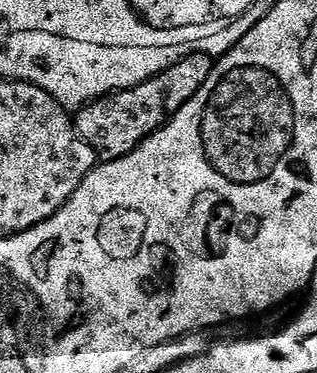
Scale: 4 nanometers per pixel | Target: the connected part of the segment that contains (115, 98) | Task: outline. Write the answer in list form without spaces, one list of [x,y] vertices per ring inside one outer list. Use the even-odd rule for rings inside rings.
[[[188,52],[176,63],[138,84],[134,88],[117,90],[75,111],[76,130],[90,144],[100,162],[113,162],[138,148],[154,132],[158,132],[210,80],[214,60],[202,52]]]

